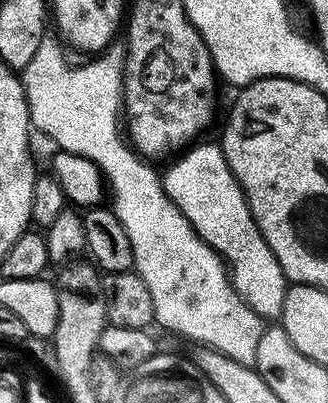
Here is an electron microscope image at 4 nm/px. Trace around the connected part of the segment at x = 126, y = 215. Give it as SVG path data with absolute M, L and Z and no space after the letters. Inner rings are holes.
M53 38L42 40L40 50L36 50L36 58L32 58L32 62L21 69L20 79L26 90L31 125L37 131L39 128L48 139L55 140L61 151L96 162L108 189L109 199L110 196L114 199L114 213L120 218L124 230L128 230L128 242L132 242L134 255L133 271L144 278L144 286L148 286L148 291L152 293L157 323L162 323L168 331L175 332L178 336L195 340L195 345L211 348L232 358L232 362L253 366L256 362L256 346L260 346L264 331L263 317L256 315L243 302L242 295L235 290L234 282L230 279L225 260L196 234L188 218L180 214L180 210L162 189L159 173L154 173L155 165L139 156L124 135L120 123L124 116L123 53L106 50L93 58L83 59L86 60L83 64L73 64L66 57L67 49L59 44Z

